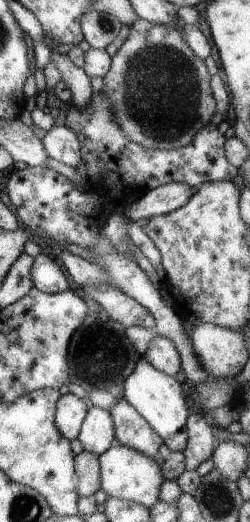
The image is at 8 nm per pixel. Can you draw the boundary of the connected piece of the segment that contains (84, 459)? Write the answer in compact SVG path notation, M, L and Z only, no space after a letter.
M81 451L74 457L74 467L78 478L79 497L94 496L101 486L99 457L89 451Z

